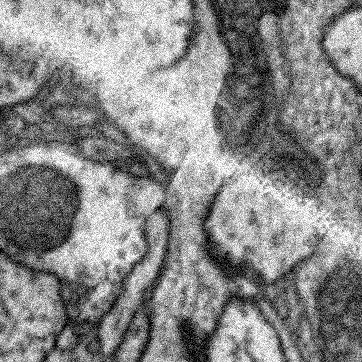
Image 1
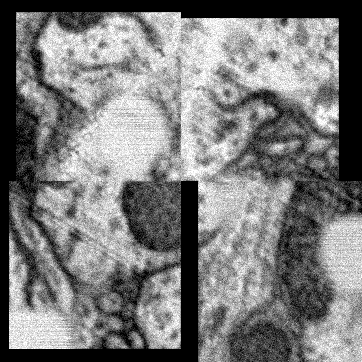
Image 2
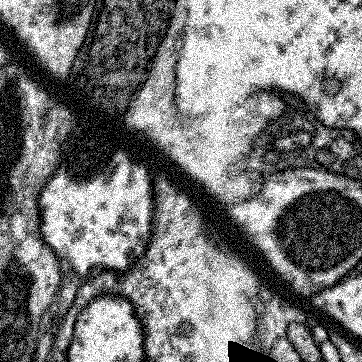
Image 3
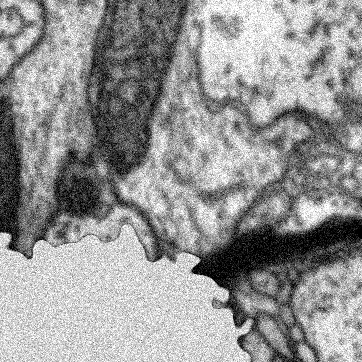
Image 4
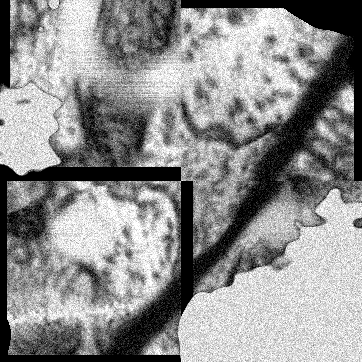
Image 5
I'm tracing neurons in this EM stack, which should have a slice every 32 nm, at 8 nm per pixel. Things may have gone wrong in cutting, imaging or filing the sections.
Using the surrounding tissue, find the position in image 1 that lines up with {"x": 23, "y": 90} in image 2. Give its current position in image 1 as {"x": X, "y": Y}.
{"x": 331, "y": 262}

